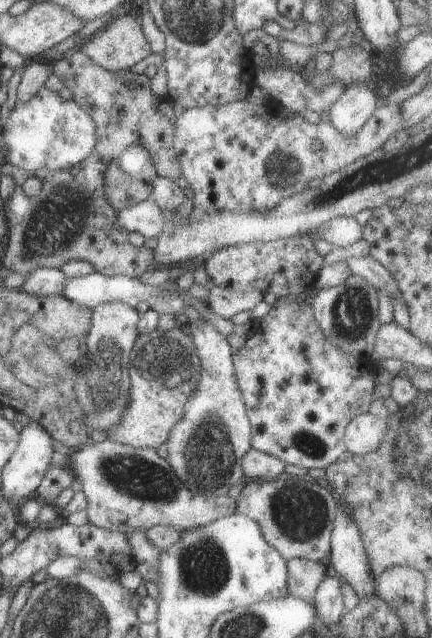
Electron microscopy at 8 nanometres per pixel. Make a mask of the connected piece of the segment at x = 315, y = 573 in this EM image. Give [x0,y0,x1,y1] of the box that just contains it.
[285,558,330,601]

